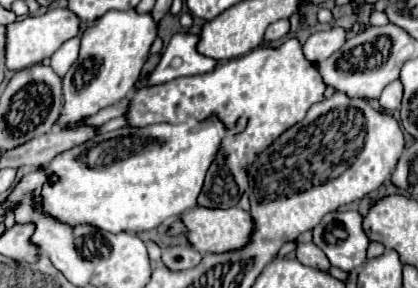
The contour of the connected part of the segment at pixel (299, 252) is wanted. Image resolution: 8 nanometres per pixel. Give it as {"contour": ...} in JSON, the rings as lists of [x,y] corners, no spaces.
{"contour":[[[302,243],[296,247],[296,259],[302,263],[302,265],[308,265],[308,267],[314,267],[318,271],[326,271],[330,269],[330,261],[328,257],[322,253],[320,247],[316,247],[314,243]]]}

